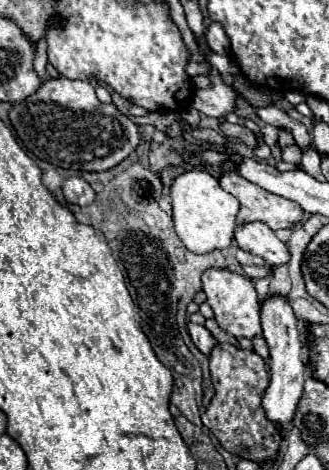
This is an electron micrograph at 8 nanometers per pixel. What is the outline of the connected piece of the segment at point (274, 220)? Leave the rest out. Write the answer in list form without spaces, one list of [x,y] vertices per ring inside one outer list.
[[[237,171],[225,173],[219,179],[221,187],[235,195],[241,203],[241,209],[237,213],[237,223],[245,225],[251,221],[261,221],[269,225],[273,231],[277,229],[293,229],[305,215],[305,211],[289,199],[283,199],[279,195],[273,195],[265,189],[261,189],[255,183],[249,183],[243,179]]]

